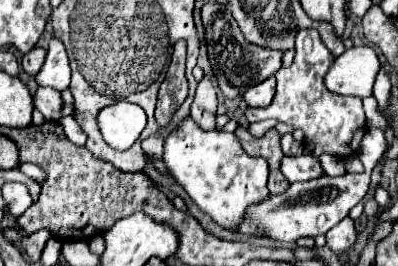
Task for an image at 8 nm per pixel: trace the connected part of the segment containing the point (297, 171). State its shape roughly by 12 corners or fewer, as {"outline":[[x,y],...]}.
{"outline":[[282,156],[280,172],[293,182],[324,174],[312,156]]}

